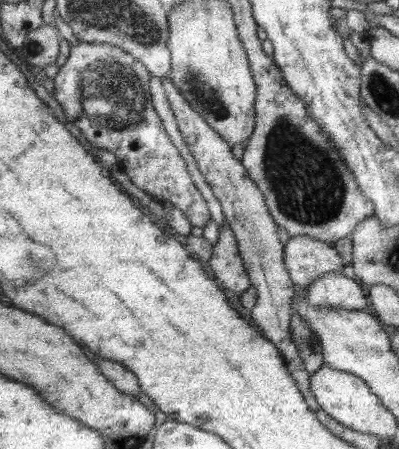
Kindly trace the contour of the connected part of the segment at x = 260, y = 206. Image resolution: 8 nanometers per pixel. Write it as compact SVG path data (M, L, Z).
M162 77L160 80L166 93L168 108L176 121L177 130L183 136L197 169L204 177L204 182L211 188L213 196L220 203L225 222L236 236L241 261L245 265L251 287L257 294L255 306L250 309L250 318L261 330L262 335L280 352L281 358L288 365L289 375L300 388L301 395L308 405L314 408L316 400L310 393L309 373L305 370L300 352L289 335L289 322L292 320L292 301L296 285L285 269L285 245L276 233L277 223L269 214L264 195L253 179L249 177L242 163L232 155L230 144L202 119L198 112L194 111L194 108L185 101L170 79Z

